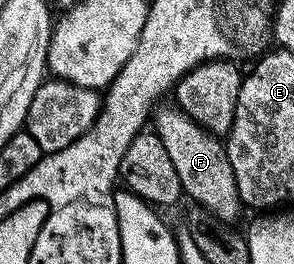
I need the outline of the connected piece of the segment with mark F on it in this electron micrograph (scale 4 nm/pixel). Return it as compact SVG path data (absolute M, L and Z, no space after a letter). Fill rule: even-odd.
M160 105L155 108L154 111L154 123L156 119L156 126L154 126L154 132L156 133L157 137L161 139L162 144L166 147L167 156L170 157L171 164L174 165L175 172L178 173L178 178L181 181L181 189L183 191L183 194L187 196L189 199L192 198L191 201L195 206L204 208L205 211L209 211L214 217L218 217L222 222L224 223L231 223L235 224L237 222L236 218L240 215L240 210L242 210L242 204L240 202L240 197L238 193L238 186L235 185L235 179L234 179L234 171L231 169L230 165L230 159L227 156L227 149L225 147L225 144L221 142L217 136L214 136L209 133L202 125L198 125L188 114L185 113L185 111L181 111L179 107L175 105L169 105L169 107L164 107L165 105Z

